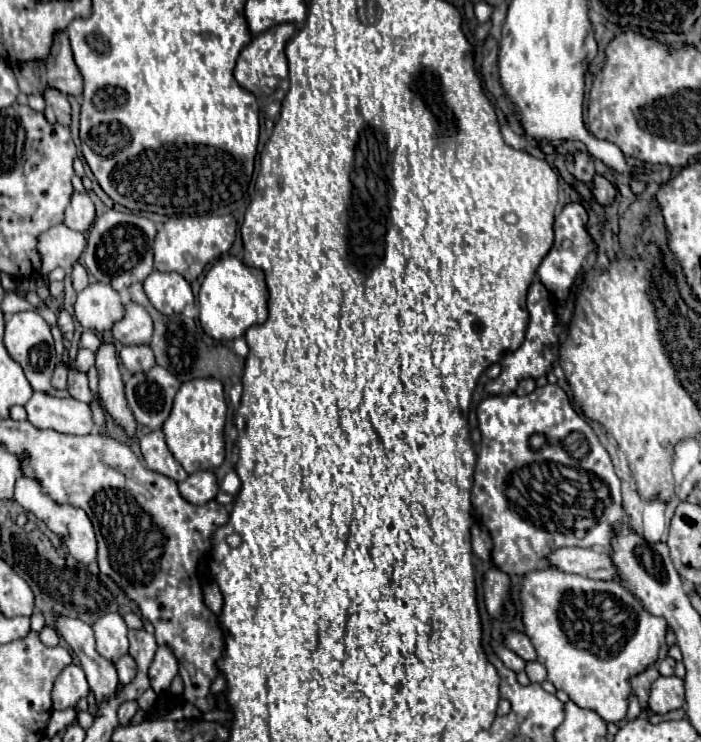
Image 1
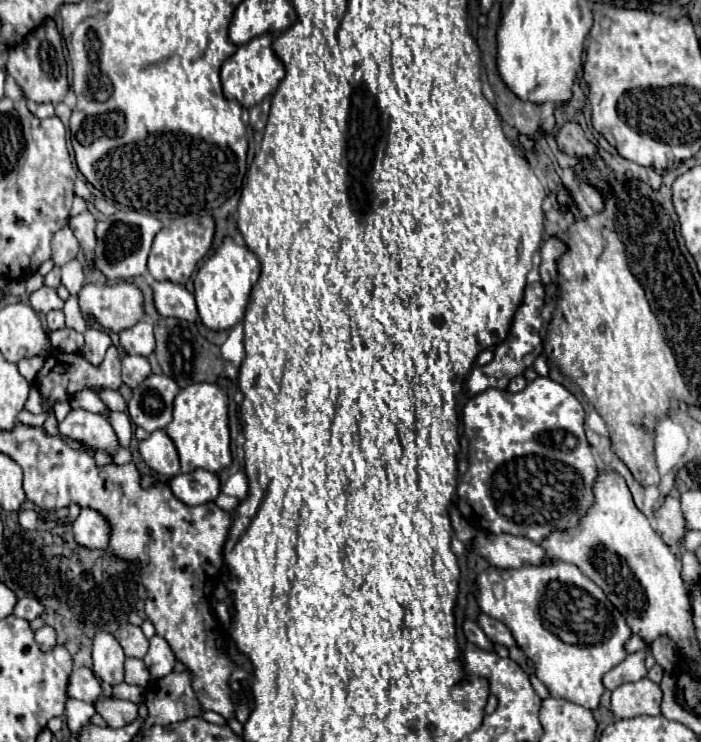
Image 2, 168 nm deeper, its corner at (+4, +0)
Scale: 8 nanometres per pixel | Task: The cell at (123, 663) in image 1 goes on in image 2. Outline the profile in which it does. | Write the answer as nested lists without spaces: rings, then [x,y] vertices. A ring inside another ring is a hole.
[[[125,658],[125,682],[145,688],[149,684],[149,672],[139,658]]]

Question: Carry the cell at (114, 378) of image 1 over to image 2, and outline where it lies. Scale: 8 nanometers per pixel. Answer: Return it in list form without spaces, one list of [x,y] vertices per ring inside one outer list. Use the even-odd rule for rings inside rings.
[[[87,328],[85,330],[85,346],[83,346],[81,354],[87,362],[91,362],[93,366],[99,366],[103,362],[109,346],[111,346],[111,338],[107,332],[101,332],[97,328]]]

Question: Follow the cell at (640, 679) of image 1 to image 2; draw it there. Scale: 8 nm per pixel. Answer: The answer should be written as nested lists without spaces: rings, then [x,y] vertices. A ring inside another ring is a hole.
[[[633,652],[633,654],[629,654],[629,658],[625,658],[625,662],[617,664],[613,670],[609,670],[609,674],[605,674],[603,682],[605,682],[607,690],[615,690],[617,686],[621,686],[625,682],[637,682],[643,676],[647,676],[645,652]]]

